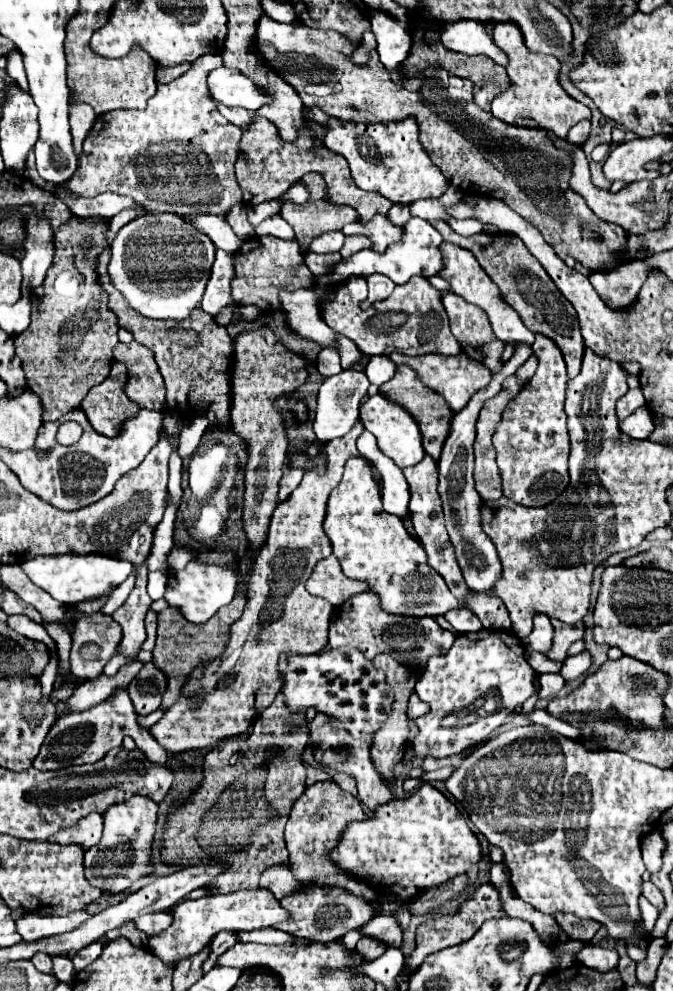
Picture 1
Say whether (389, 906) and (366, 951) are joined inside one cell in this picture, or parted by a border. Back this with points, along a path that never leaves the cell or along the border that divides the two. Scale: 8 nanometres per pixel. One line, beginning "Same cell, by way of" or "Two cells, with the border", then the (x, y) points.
Two cells, with the border (362, 937), (370, 937), (375, 938), (377, 941), (382, 941), (389, 949)

